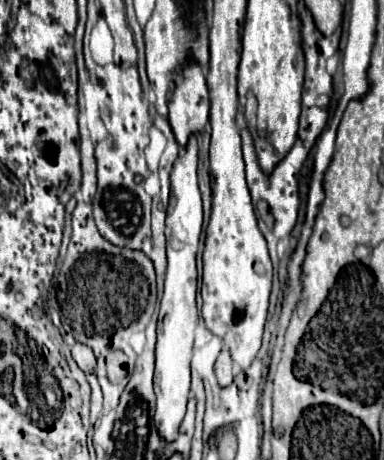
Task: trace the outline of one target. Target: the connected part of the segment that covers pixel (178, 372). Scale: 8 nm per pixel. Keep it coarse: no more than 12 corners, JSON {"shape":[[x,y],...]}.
{"shape":[[198,141],[170,173],[154,425],[178,437],[198,325]]}

